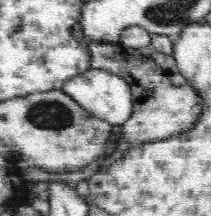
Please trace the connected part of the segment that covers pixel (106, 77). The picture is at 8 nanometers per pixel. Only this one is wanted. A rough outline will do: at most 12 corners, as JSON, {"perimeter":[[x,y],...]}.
{"perimeter":[[89,68],[62,90],[93,119],[129,120],[129,83]]}

